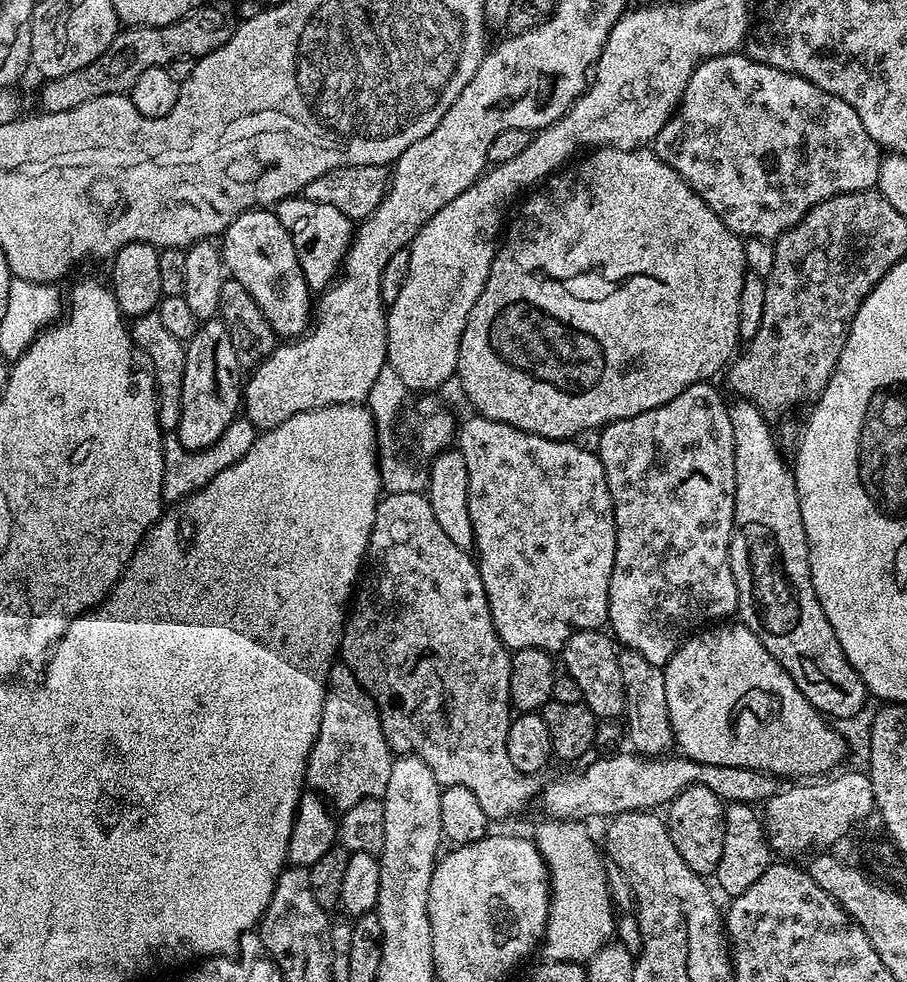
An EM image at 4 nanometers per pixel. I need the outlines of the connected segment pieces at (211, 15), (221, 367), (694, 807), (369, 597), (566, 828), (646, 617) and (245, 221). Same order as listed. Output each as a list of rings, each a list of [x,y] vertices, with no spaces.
[[[205,2],[181,20],[166,26],[146,26],[145,28],[125,27],[116,33],[114,42],[90,66],[82,66],[82,70],[74,70],[74,74],[66,74],[62,78],[45,79],[44,89],[40,92],[40,108],[46,112],[74,110],[74,106],[82,106],[82,102],[94,102],[94,98],[102,98],[110,94],[131,93],[134,82],[142,78],[142,74],[151,68],[167,68],[176,59],[199,58],[218,50],[218,46],[226,46],[237,26],[236,4],[212,4]]]
[[[215,318],[211,320],[205,320],[201,323],[200,329],[194,334],[194,338],[190,338],[186,342],[184,349],[184,373],[182,374],[182,402],[180,403],[180,421],[176,427],[174,436],[175,439],[182,442],[184,448],[188,448],[191,452],[200,452],[203,448],[209,448],[214,446],[214,442],[218,442],[218,438],[222,438],[222,434],[226,430],[226,426],[230,426],[232,420],[237,419],[238,413],[242,408],[242,369],[238,362],[238,354],[234,354],[234,342],[230,338],[230,330],[226,330],[226,326],[220,319]]]
[[[692,784],[678,798],[674,798],[667,805],[666,823],[670,842],[674,842],[674,850],[682,854],[682,862],[690,866],[699,876],[711,877],[716,871],[718,862],[722,858],[722,838],[724,837],[724,809],[725,801],[701,784]]]
[[[389,492],[381,499],[380,504],[376,508],[376,517],[374,518],[374,530],[370,534],[370,542],[368,543],[368,555],[366,557],[366,571],[363,573],[362,579],[359,581],[358,587],[354,592],[354,599],[350,604],[350,611],[344,621],[344,633],[340,639],[339,659],[354,674],[354,678],[358,678],[358,682],[372,693],[372,700],[376,703],[376,708],[380,712],[380,721],[382,722],[382,730],[386,734],[386,742],[392,747],[393,753],[411,754],[422,758],[422,762],[426,762],[426,766],[430,766],[434,778],[444,788],[450,786],[466,786],[466,790],[472,791],[477,797],[478,802],[482,802],[482,810],[486,810],[489,821],[504,820],[507,816],[516,816],[528,803],[535,801],[542,791],[542,780],[539,775],[531,776],[522,770],[518,770],[518,766],[514,766],[514,762],[510,762],[510,754],[506,754],[506,746],[504,738],[506,735],[506,719],[504,720],[504,704],[509,703],[508,699],[508,675],[512,669],[512,652],[502,642],[502,638],[498,638],[496,627],[494,626],[494,618],[490,614],[490,602],[486,598],[486,590],[482,586],[482,578],[480,577],[480,569],[473,557],[469,555],[465,549],[454,546],[453,540],[447,536],[442,530],[442,526],[438,526],[438,518],[434,518],[434,510],[428,505],[428,497],[424,492]]]
[[[551,818],[541,819],[541,824],[536,828],[536,836],[534,835],[534,843],[536,849],[542,854],[544,863],[547,864],[550,873],[550,891],[552,901],[548,907],[548,921],[544,927],[544,939],[542,941],[542,952],[544,948],[545,957],[548,960],[571,960],[573,962],[587,962],[592,959],[592,956],[598,949],[603,948],[605,944],[613,939],[617,917],[614,915],[612,900],[608,896],[608,887],[606,886],[606,870],[604,869],[605,857],[602,855],[601,849],[592,841],[592,836],[588,833],[589,825],[579,820],[554,820]]]
[[[711,383],[695,384],[678,398],[658,406],[654,410],[646,410],[634,418],[619,420],[613,424],[605,424],[602,429],[602,446],[599,458],[606,470],[606,482],[610,486],[614,518],[616,519],[616,553],[614,554],[614,570],[610,578],[610,594],[608,595],[607,627],[611,635],[624,648],[633,648],[646,658],[646,662],[654,662],[654,666],[663,668],[668,659],[680,649],[689,634],[695,633],[701,626],[709,622],[720,622],[731,617],[738,606],[738,586],[734,582],[734,574],[730,566],[730,542],[734,530],[734,506],[736,505],[736,479],[734,478],[734,430],[732,419],[728,413],[726,400],[720,397]]]
[[[261,206],[243,212],[222,234],[222,255],[227,275],[246,286],[250,298],[258,302],[258,310],[266,314],[266,322],[275,330],[277,337],[295,338],[303,336],[314,320],[314,292],[309,288],[302,274],[302,266],[298,262],[298,254],[294,250],[292,235],[282,226],[275,211]]]

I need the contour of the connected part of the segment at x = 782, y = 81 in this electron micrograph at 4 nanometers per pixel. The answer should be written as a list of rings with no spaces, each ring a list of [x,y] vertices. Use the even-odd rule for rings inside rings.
[[[739,51],[701,60],[690,82],[686,82],[684,99],[681,100],[679,109],[672,113],[666,126],[662,126],[662,130],[656,136],[654,151],[659,160],[673,168],[700,195],[702,202],[706,202],[706,206],[710,206],[710,210],[714,210],[714,214],[722,218],[722,222],[731,232],[741,238],[755,238],[769,242],[775,241],[776,237],[781,236],[787,228],[792,228],[798,222],[802,222],[804,215],[818,202],[828,200],[831,196],[840,196],[844,192],[866,192],[875,189],[882,159],[880,145],[874,142],[874,138],[870,138],[870,134],[866,134],[866,126],[862,126],[862,118],[854,114],[854,106],[814,86],[806,78],[783,72],[769,64],[760,64],[751,56],[741,54]]]

